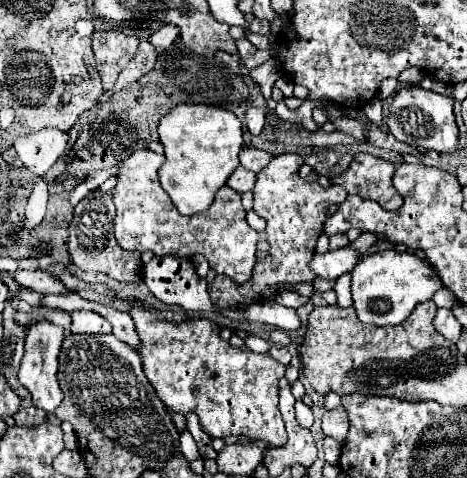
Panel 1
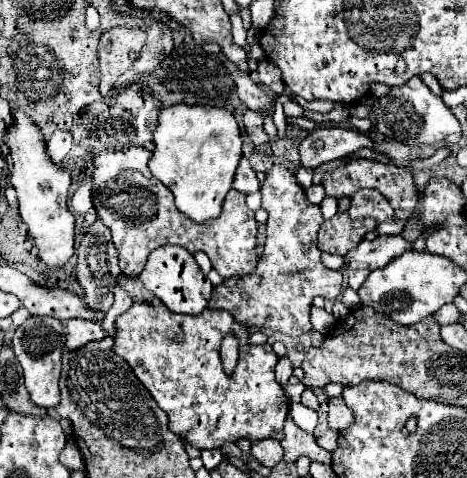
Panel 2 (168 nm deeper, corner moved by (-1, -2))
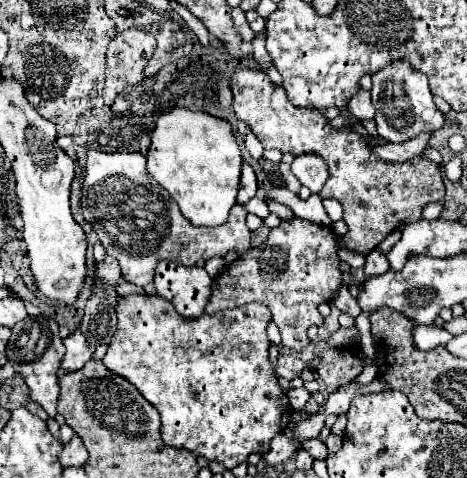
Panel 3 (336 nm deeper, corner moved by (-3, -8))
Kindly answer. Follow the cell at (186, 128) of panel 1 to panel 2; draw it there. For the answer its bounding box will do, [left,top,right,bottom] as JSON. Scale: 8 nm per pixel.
[150,104,242,222]

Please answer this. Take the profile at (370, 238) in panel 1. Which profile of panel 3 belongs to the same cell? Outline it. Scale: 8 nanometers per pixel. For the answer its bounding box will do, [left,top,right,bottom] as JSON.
[422,200,444,220]

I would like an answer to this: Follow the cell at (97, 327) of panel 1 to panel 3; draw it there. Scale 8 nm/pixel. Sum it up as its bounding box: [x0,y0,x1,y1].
[60,330,94,372]

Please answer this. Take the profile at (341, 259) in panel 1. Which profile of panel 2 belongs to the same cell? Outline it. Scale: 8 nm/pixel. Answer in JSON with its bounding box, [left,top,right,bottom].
[344,236,412,290]

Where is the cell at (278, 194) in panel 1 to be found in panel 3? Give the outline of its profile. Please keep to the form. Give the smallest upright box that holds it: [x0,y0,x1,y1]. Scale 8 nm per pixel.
[206,218,342,350]

